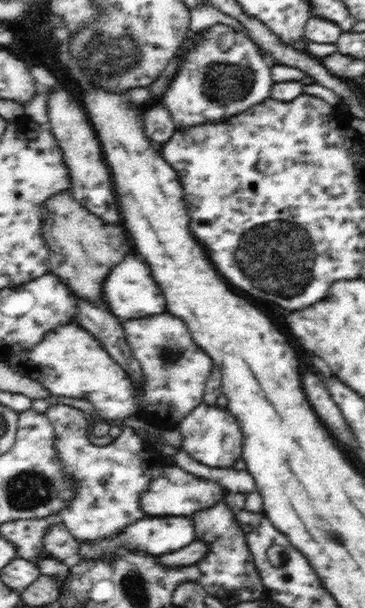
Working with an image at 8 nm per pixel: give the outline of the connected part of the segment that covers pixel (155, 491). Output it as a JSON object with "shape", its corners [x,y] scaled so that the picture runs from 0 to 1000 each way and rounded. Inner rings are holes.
{"shape":[[[479,763],[430,773],[397,809],[384,813],[384,834],[408,850],[521,850],[551,837],[584,832],[597,822],[611,821],[622,809],[625,806],[619,808],[603,796],[573,788],[545,786]]]}

